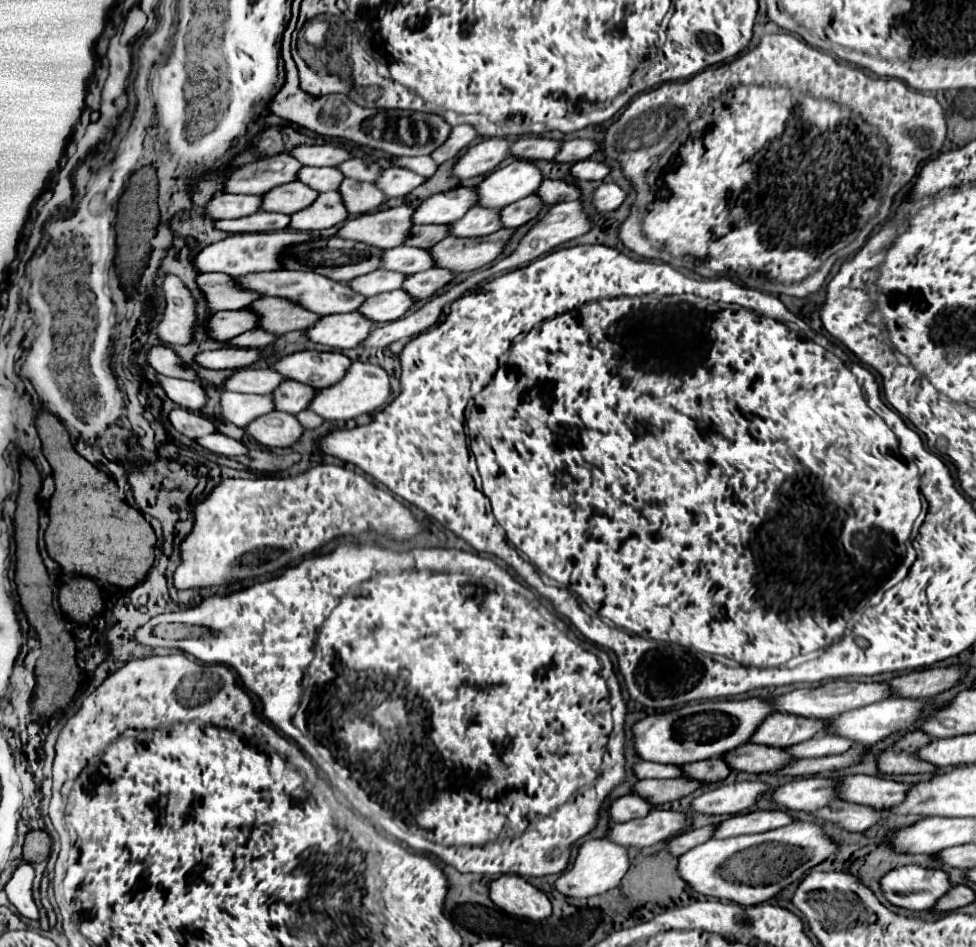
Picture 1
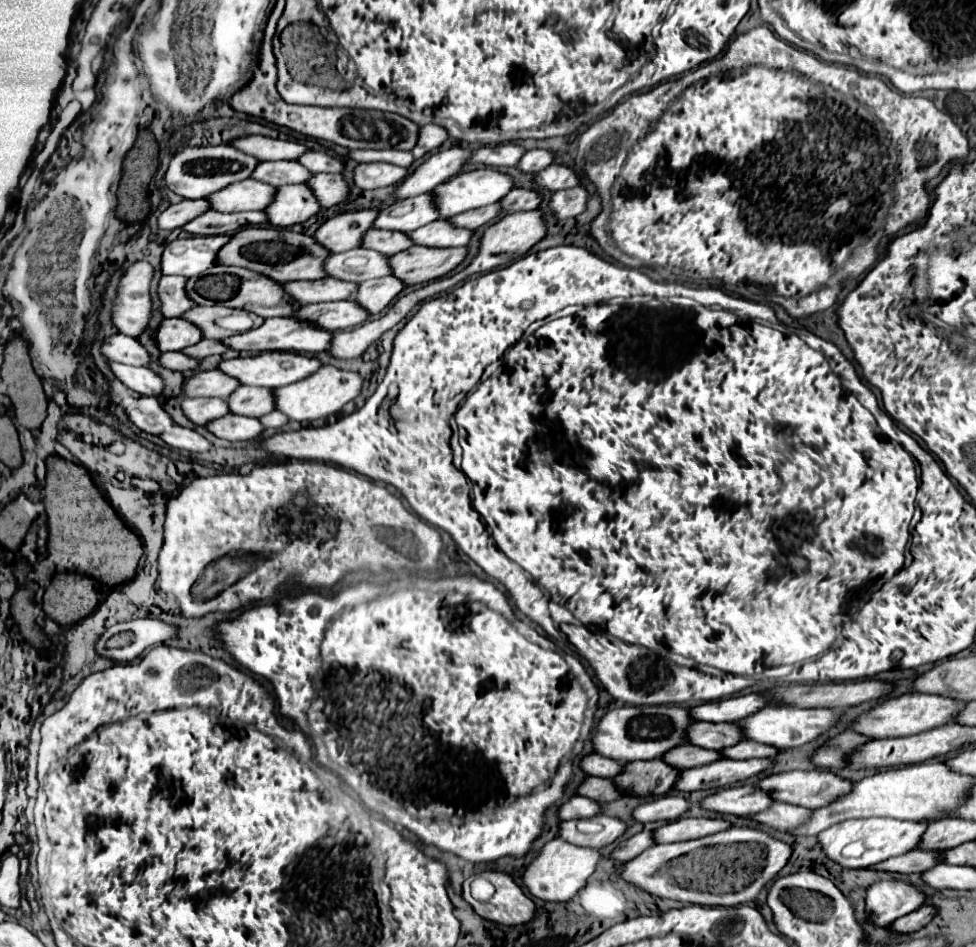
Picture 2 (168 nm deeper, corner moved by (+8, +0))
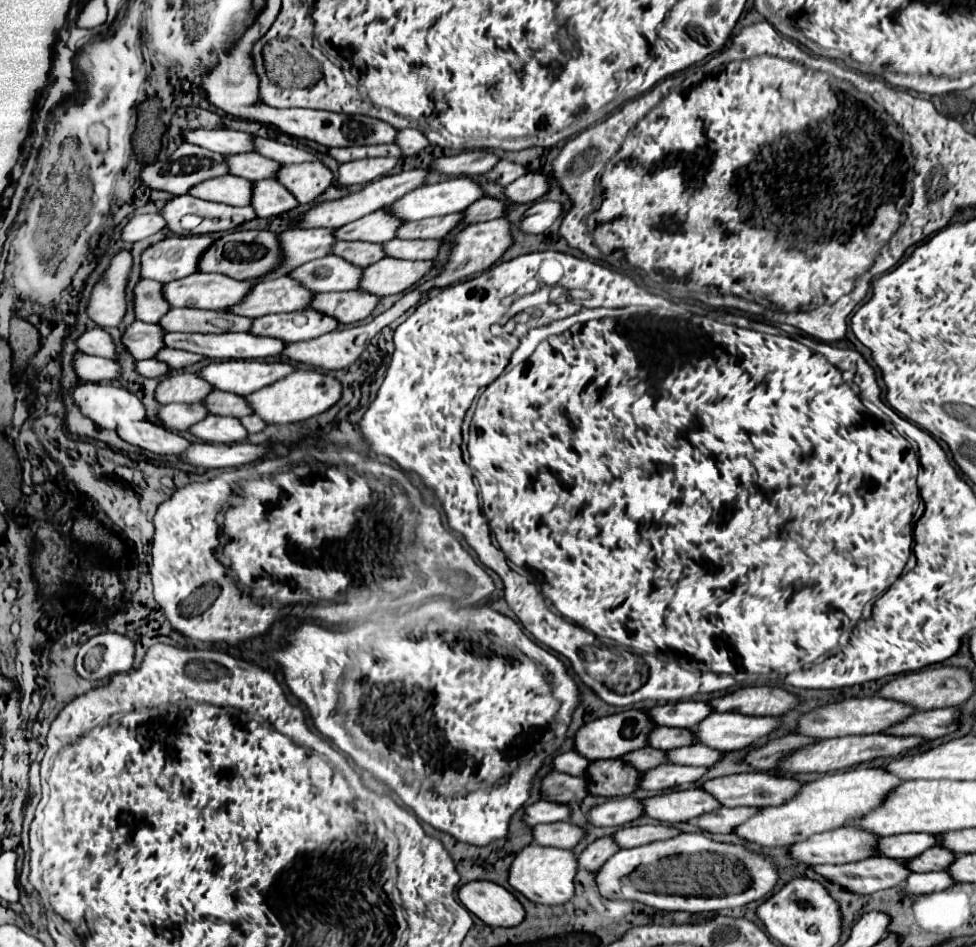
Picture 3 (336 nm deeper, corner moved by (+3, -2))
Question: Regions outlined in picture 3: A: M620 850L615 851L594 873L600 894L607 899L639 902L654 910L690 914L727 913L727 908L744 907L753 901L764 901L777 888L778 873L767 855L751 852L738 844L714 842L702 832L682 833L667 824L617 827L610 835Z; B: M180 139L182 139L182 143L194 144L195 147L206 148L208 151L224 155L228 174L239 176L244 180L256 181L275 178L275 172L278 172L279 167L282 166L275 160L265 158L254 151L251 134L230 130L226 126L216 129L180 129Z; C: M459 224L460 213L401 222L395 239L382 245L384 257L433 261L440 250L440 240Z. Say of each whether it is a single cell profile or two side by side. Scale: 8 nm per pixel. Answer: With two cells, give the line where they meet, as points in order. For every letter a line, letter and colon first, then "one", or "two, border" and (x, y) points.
A: two, border (682, 833), (656, 839), (643, 845), (620, 849)
B: two, border (253, 151), (227, 152), (224, 155)
C: two, border (395, 239), (418, 238), (440, 239)

